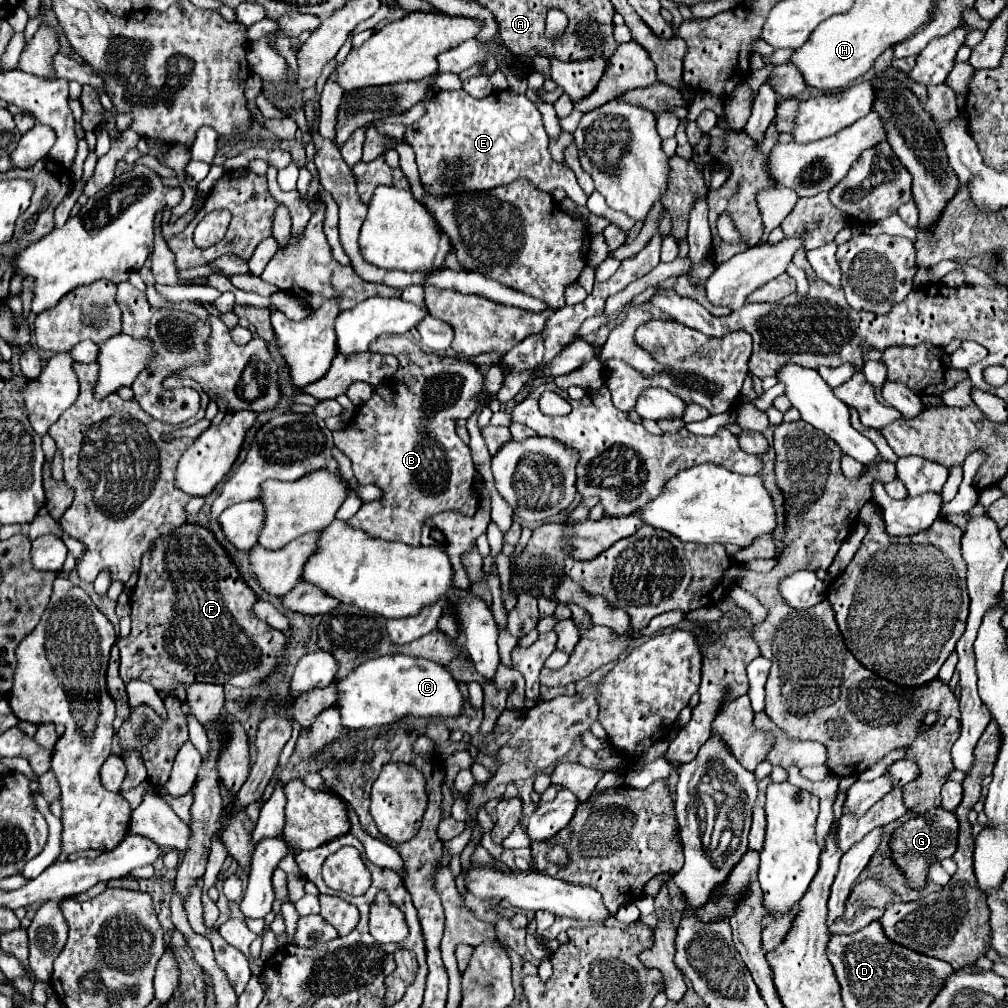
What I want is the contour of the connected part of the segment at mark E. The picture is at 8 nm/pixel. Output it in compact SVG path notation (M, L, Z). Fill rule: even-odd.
M463 90L437 92L429 98L425 116L413 126L407 126L405 140L415 150L421 184L435 196L489 190L525 178L547 194L557 188L565 190L577 206L585 206L587 202L587 194L579 186L575 172L567 164L557 164L551 158L541 112L523 94L505 90L485 98L473 98Z

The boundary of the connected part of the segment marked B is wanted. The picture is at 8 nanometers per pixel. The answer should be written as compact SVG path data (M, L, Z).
M383 336L377 338L371 348L379 354L395 354L399 358L399 370L395 374L397 388L395 404L389 406L377 392L359 408L359 414L347 424L343 432L333 432L335 446L351 460L353 476L359 484L377 484L385 490L383 500L363 504L361 510L347 520L351 528L367 532L371 538L381 540L397 540L409 546L419 544L421 530L429 518L443 510L457 510L465 516L473 516L477 512L477 492L473 488L475 466L471 460L471 452L467 444L459 440L455 434L455 420L469 418L479 408L479 394L483 394L485 404L489 404L491 394L485 390L485 376L479 366L465 358L451 358L433 352L425 352L407 336Z

